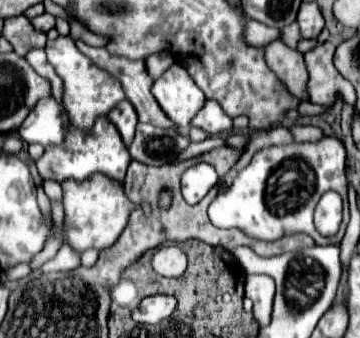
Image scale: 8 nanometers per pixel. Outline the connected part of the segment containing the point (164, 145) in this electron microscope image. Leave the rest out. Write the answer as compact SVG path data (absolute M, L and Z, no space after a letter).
M137 123L129 153L145 165L175 163L177 155L189 145L189 139L175 129L161 129L149 123Z

